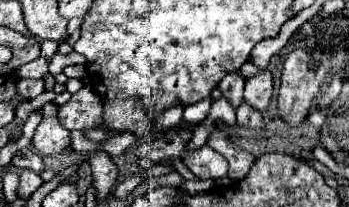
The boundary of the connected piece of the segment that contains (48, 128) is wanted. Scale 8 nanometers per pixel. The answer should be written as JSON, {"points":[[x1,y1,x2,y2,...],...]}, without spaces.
{"points":[[46,103,42,107,42,113,44,117,36,129,32,145,42,157,60,157,64,149,70,147,70,133,60,125,56,117,58,107,54,103]]}

